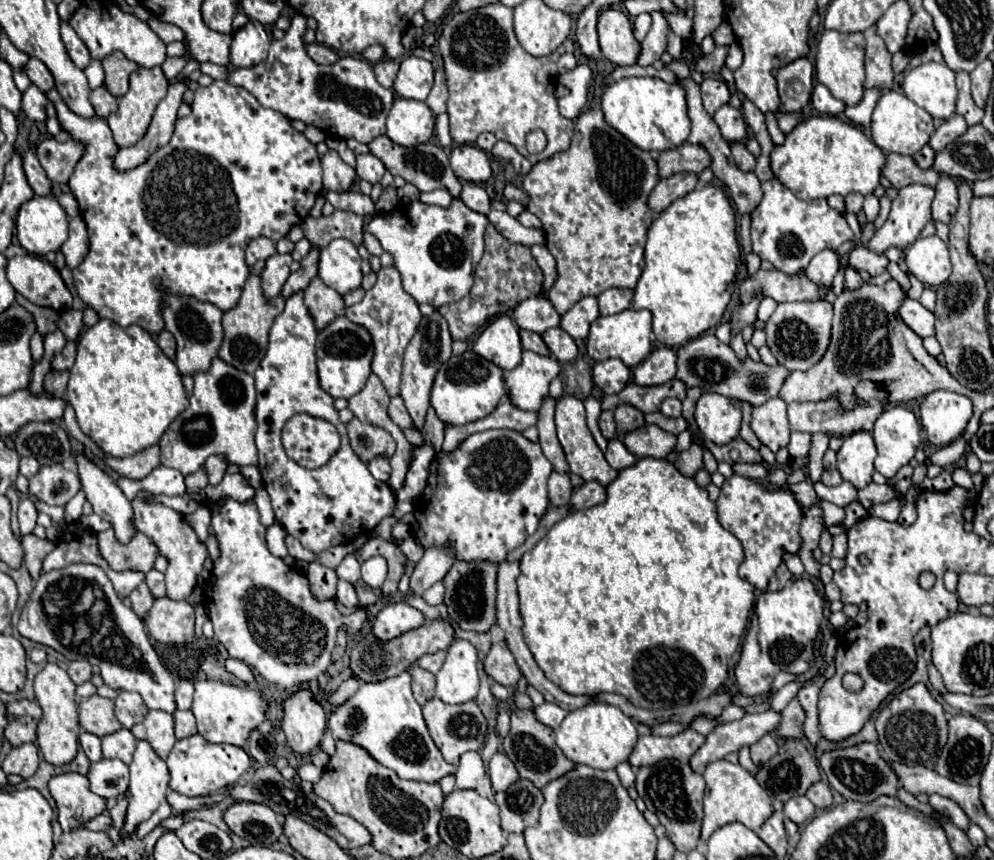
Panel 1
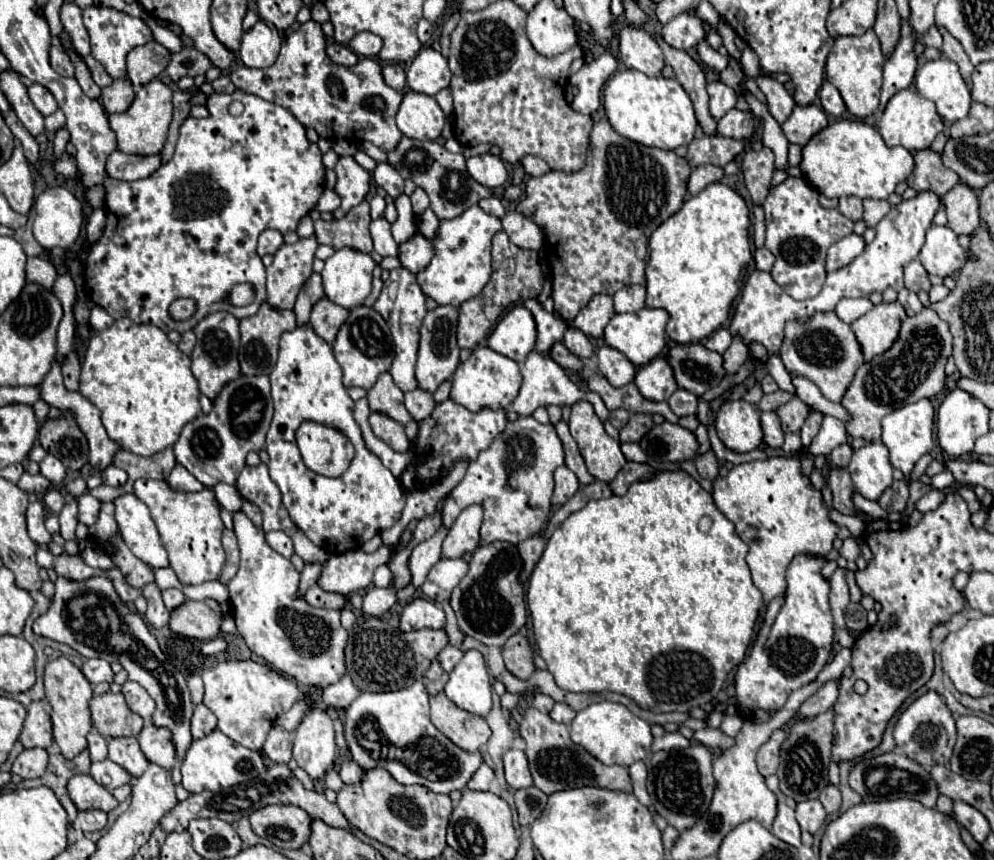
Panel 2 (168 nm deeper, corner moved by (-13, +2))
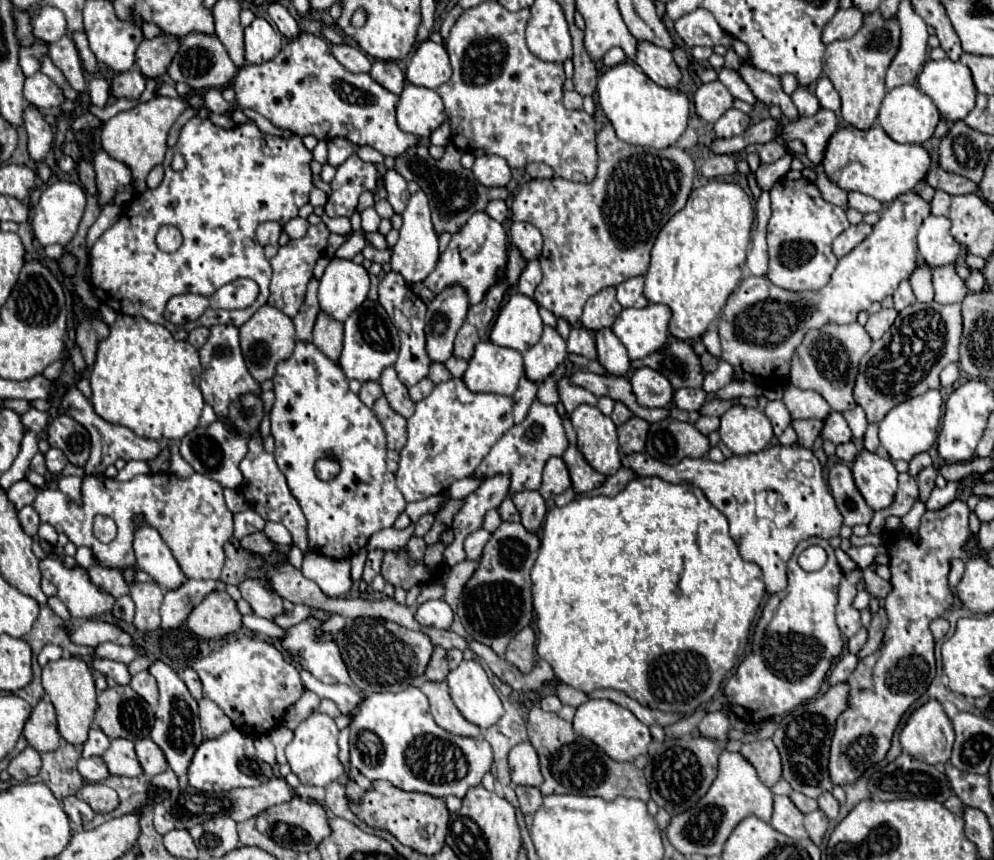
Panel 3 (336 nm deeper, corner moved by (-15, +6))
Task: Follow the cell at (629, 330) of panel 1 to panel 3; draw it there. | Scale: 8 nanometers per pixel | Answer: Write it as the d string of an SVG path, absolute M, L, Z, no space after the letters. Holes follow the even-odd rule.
M647 305L643 309L623 309L613 323L613 333L625 345L629 359L645 359L667 343L667 323L671 309L667 305Z

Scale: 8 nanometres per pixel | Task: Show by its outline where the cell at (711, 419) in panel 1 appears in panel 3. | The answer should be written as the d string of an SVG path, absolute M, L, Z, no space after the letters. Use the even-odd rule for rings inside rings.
M733 405L721 415L719 435L735 455L749 455L767 447L773 427L761 409Z

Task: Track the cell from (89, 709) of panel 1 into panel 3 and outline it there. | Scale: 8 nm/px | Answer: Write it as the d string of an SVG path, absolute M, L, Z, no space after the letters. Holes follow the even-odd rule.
M119 685L119 687L109 687L97 695L97 711L95 711L95 723L103 729L103 733L109 739L125 737L131 741L139 741L149 735L151 725L155 717L151 707L129 687L129 685Z

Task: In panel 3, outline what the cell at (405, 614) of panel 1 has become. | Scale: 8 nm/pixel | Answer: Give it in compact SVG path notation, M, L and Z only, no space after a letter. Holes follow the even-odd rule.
M439 599L439 601L425 601L417 607L415 619L421 627L435 627L435 629L449 629L453 623L453 611L451 607Z

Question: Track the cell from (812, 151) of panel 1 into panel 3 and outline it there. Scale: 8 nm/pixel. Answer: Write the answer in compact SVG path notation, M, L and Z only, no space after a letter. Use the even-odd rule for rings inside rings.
M873 125L867 131L855 127L837 129L823 153L821 161L823 171L835 185L845 191L859 191L871 195L881 203L891 203L895 197L911 191L931 169L929 153L921 145L901 145L895 143L879 125Z

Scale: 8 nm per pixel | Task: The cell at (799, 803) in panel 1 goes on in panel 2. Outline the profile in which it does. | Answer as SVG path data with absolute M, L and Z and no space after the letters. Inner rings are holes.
M817 799L799 803L795 811L797 811L797 821L799 821L801 829L809 831L811 835L815 835L821 829L821 825L825 823L825 817L827 817L823 805Z

